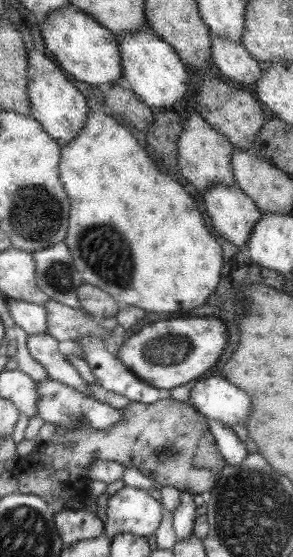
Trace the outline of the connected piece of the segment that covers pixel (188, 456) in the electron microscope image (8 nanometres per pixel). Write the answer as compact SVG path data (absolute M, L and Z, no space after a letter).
M170 397L165 399L158 399L151 404L141 404L138 402L129 401L128 405L125 405L124 408L120 410L120 413L121 419L117 423L114 423L111 427L102 429L102 431L90 431L88 426L82 426L80 428L80 439L78 439L78 447L60 447L60 445L58 445L58 447L43 447L42 445L37 445L31 453L28 453L28 455L22 457L22 461L26 463L26 466L30 465L30 467L32 467L32 471L34 471L34 473L30 475L30 473L21 473L21 470L27 470L27 468L20 468L19 470L19 474L22 476L20 481L22 481L22 485L24 485L24 487L22 487L22 489L24 489L24 493L36 493L37 497L42 497L44 502L51 506L52 509L55 509L56 512L81 506L79 502L82 498L85 497L87 485L91 481L91 479L87 477L88 467L91 467L92 463L98 460L114 461L122 465L124 468L134 467L138 469L142 475L146 475L146 477L152 479L153 482L158 482L161 486L173 487L178 490L178 492L187 492L190 495L210 492L214 488L216 481L219 480L219 474L221 471L220 469L224 467L225 462L222 460L220 453L218 453L218 449L214 444L213 436L209 431L210 425L208 424L208 420L204 418L203 415L200 415L200 413L197 413L192 405L190 405L188 402L173 400Z

